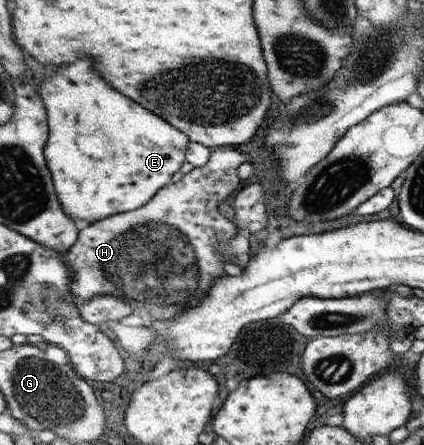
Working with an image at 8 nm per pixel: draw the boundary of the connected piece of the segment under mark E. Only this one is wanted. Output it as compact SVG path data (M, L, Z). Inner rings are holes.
M81 58L75 66L61 66L59 74L57 70L47 70L43 84L37 79L32 79L32 83L47 112L49 134L44 155L52 171L58 199L62 209L80 226L143 207L160 188L171 183L171 176L185 164L189 136L148 108L139 106L135 100L113 90L97 74L91 58ZM69 70L75 70L75 78L81 80L71 80Z

